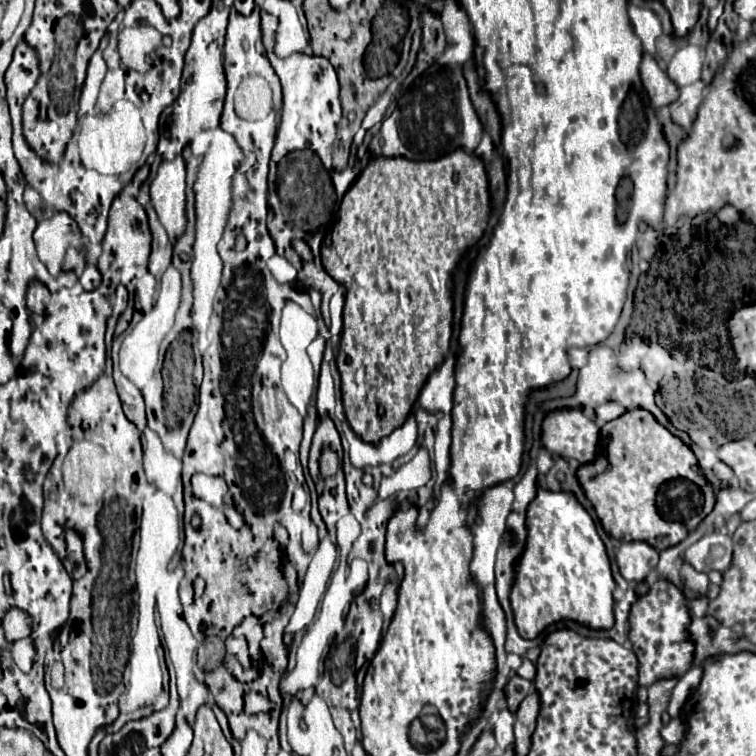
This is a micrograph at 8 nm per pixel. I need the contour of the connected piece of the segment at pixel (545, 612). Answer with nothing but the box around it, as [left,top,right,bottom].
[510,489,616,639]

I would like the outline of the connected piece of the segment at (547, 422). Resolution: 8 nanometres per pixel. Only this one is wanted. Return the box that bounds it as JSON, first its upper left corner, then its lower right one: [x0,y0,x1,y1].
[542,407,598,463]

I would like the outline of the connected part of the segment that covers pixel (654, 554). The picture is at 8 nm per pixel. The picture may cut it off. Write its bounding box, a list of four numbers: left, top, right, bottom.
[616,541,658,581]

